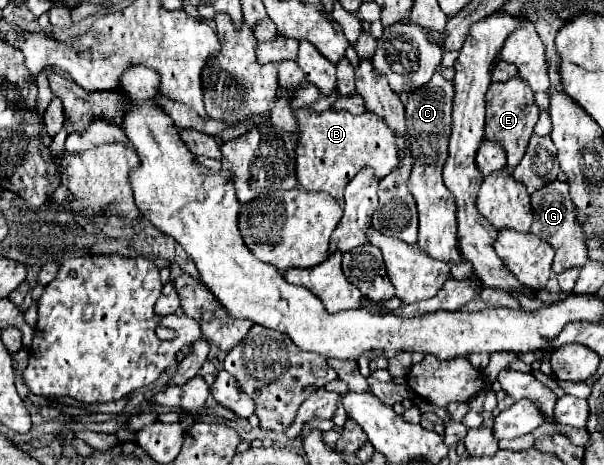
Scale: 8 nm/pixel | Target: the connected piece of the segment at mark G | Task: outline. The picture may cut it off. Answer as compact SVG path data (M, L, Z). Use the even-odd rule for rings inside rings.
M551 181L549 185L537 189L531 195L531 207L533 207L533 225L531 233L547 241L555 249L553 259L553 273L561 273L571 267L583 267L587 263L587 243L585 243L585 231L583 225L579 225L575 205L569 197L569 185L565 181Z

